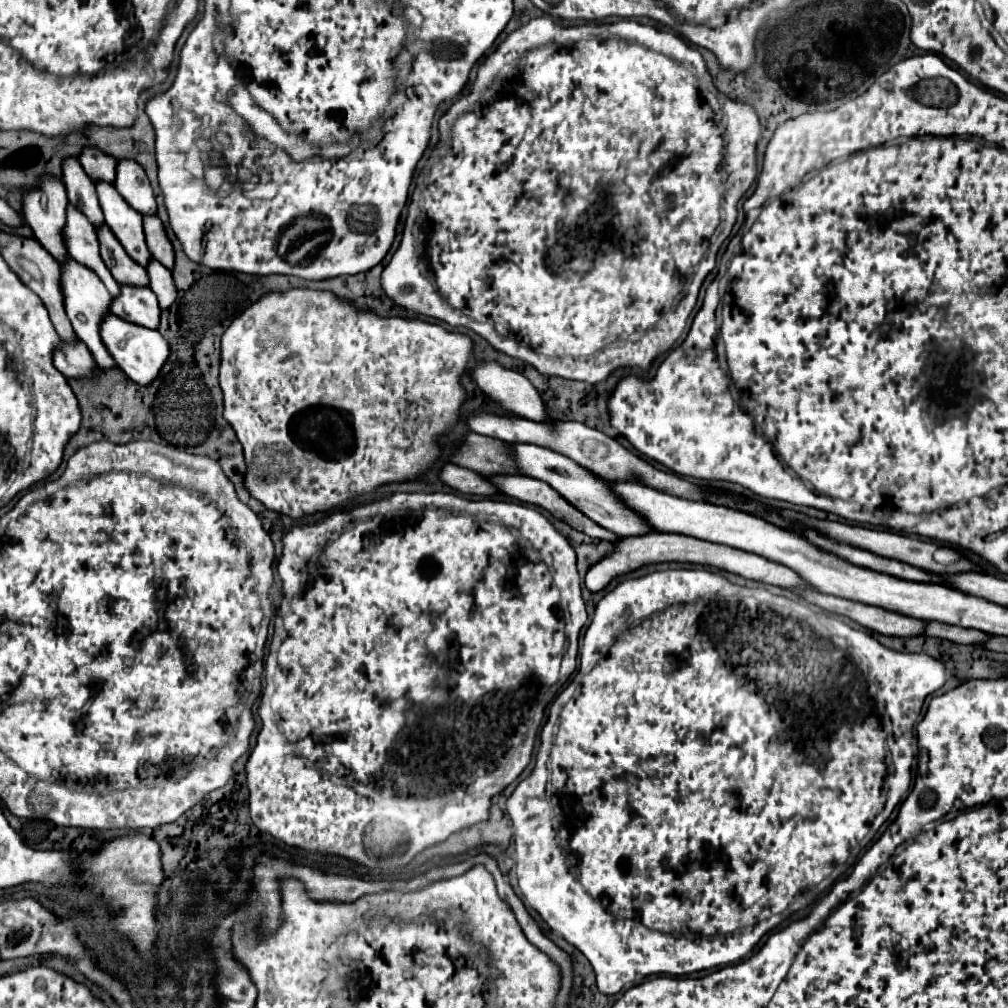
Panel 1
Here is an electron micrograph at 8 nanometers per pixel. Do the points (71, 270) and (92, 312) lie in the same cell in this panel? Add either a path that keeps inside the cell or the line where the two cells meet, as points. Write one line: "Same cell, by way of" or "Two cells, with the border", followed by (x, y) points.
Same cell, by way of (73, 291)

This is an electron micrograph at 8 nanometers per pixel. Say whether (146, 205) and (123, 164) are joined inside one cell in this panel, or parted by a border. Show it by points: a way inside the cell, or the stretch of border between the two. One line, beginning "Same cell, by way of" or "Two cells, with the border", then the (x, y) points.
Same cell, by way of (128, 185)

